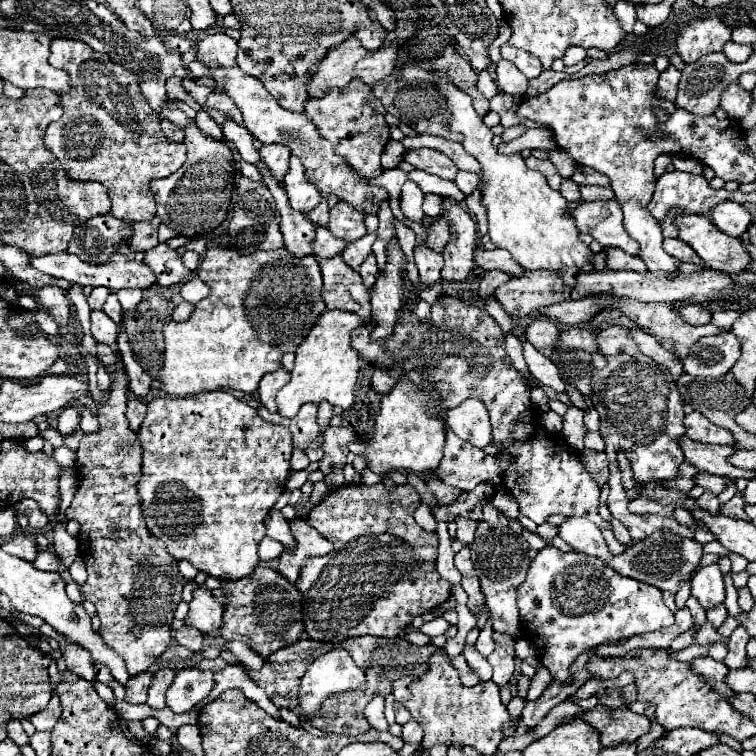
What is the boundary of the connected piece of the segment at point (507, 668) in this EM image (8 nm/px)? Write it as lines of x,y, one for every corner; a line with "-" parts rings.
494,632
494,644
496,644
496,650
488,656
488,662
494,668
492,682
496,682
500,688
504,688
514,674
514,656
516,656
514,640
510,636

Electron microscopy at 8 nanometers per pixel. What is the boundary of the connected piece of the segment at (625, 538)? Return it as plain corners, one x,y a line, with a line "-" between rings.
612,518
610,522
612,522
612,528
614,528
614,534
616,534
616,538
618,538
622,544
630,546
630,544
632,544
632,538
630,538
630,534
628,534
626,526
624,526
620,520
616,520
616,518

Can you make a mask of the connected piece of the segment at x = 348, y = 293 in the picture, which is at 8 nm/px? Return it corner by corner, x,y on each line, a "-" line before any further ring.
340,256
330,260
320,260
320,272
322,272
322,296
328,310
346,310
354,312
360,318
368,320
370,304
368,304
368,288
362,284
360,274
354,272
344,264

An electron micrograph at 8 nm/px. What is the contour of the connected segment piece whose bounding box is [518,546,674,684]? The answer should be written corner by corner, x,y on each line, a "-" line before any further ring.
546,546
530,562
528,576
518,588
518,608
522,636
536,646
540,662
562,684
574,682
570,666
584,650
674,624
674,612
666,608
658,588
620,576
594,556
560,552
556,546

